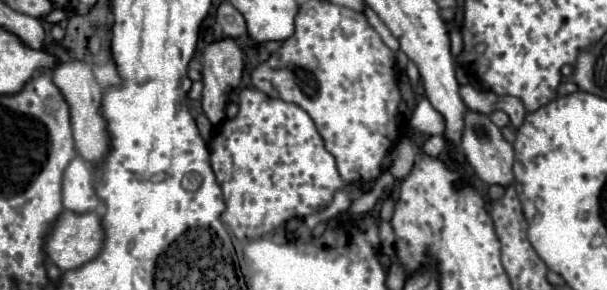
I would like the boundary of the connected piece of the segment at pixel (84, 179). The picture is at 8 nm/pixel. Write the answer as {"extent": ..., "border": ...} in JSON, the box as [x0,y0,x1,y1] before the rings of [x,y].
{"extent":[63,156,101,214],"border":[[[77,156],[63,174],[63,208],[75,214],[93,212],[101,206],[93,184],[93,170]]]}

